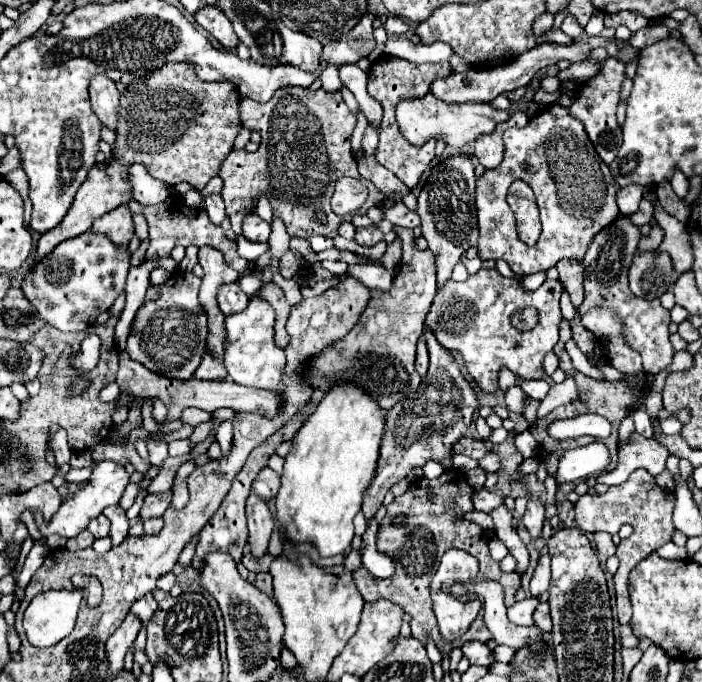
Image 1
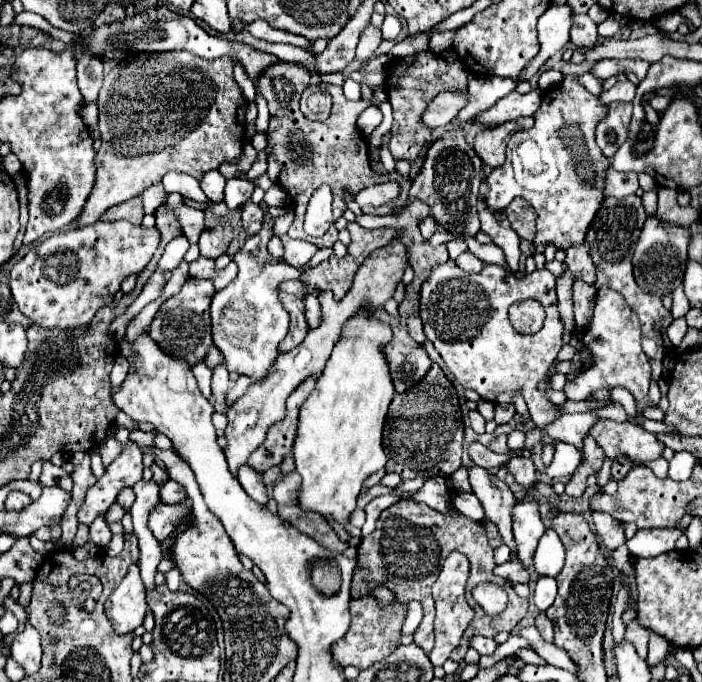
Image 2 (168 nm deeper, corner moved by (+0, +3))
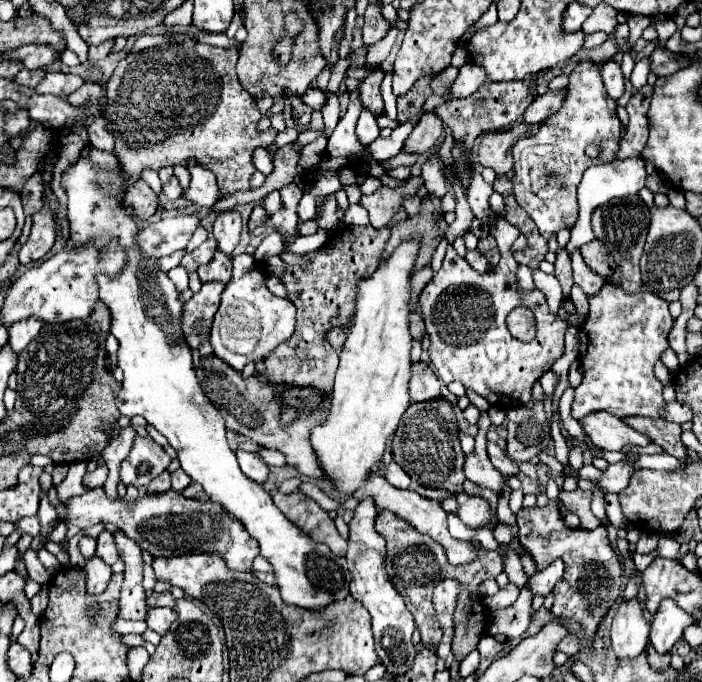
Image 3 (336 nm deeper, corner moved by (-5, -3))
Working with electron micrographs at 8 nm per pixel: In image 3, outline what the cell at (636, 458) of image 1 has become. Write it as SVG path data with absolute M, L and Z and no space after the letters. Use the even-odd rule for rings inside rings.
M592 413L586 415L582 421L582 429L590 435L592 443L604 451L620 451L624 447L644 447L650 439L644 433L634 431L632 427L624 425L622 419L616 419L608 413Z

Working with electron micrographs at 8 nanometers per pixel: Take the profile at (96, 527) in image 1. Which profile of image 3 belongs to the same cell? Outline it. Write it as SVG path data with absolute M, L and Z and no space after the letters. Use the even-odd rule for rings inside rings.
M102 531L102 533L100 533L96 555L98 555L104 563L108 563L108 565L112 565L112 563L118 559L118 551L116 551L116 543L114 543L112 533L108 533L108 531Z

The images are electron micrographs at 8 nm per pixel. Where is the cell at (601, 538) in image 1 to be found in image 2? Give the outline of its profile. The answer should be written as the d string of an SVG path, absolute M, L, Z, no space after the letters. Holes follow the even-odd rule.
M593 511L593 523L595 523L595 529L597 529L599 537L603 539L603 543L607 545L609 551L613 551L625 543L623 525L617 519L613 519L609 513Z

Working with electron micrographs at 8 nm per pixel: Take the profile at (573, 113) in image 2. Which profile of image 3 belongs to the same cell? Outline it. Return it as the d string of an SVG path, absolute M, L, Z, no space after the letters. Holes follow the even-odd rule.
M582 61L570 73L568 83L568 99L564 99L564 107L550 115L540 123L536 135L520 139L514 153L514 177L512 177L512 193L518 205L528 211L534 219L540 235L544 239L554 237L562 229L572 229L578 219L578 201L576 187L588 167L604 165L614 161L618 151L618 141L622 133L622 123L616 115L616 101L608 97L604 91L604 83L600 79L600 65ZM598 145L600 155L588 157L586 147Z

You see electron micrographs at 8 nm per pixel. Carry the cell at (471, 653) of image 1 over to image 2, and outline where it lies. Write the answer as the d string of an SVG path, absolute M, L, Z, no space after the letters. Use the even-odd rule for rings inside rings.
M471 637L469 645L473 649L477 649L481 655L491 655L495 651L495 647L497 647L495 639L489 639L489 637Z

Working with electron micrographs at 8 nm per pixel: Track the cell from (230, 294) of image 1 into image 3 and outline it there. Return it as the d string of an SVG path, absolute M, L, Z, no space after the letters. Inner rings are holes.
M216 251L214 259L202 267L198 267L198 277L202 283L206 281L218 281L228 283L232 279L232 259L220 251Z

